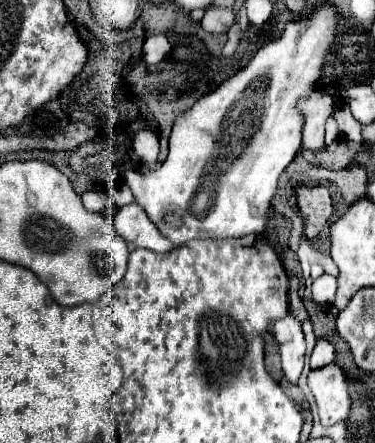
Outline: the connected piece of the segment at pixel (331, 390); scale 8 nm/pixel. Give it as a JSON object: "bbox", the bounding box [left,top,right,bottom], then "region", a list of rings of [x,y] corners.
{"bbox":[308,363,352,427],"region":[[[336,363],[322,369],[312,369],[308,373],[308,387],[316,399],[322,425],[328,427],[348,417],[352,401],[344,373]]]}

